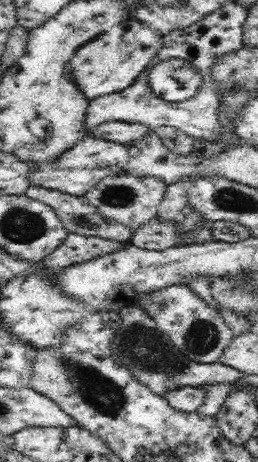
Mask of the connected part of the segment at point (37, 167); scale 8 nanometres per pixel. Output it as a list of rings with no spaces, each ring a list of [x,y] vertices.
[[[86,134],[76,139],[74,145],[67,146],[66,150],[56,154],[53,159],[31,163],[25,177],[26,185],[34,188],[58,189],[73,195],[85,195],[86,191],[92,189],[100,179],[112,175],[119,165],[130,166],[132,158],[122,144],[102,139],[94,134]]]

